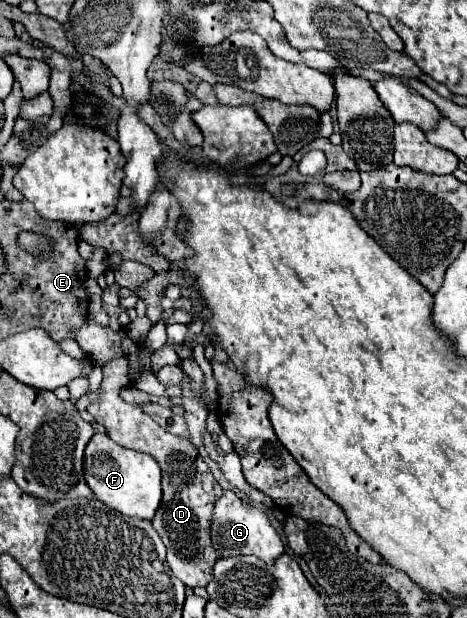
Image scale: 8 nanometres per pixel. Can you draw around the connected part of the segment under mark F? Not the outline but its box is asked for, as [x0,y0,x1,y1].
[85,433,161,521]

